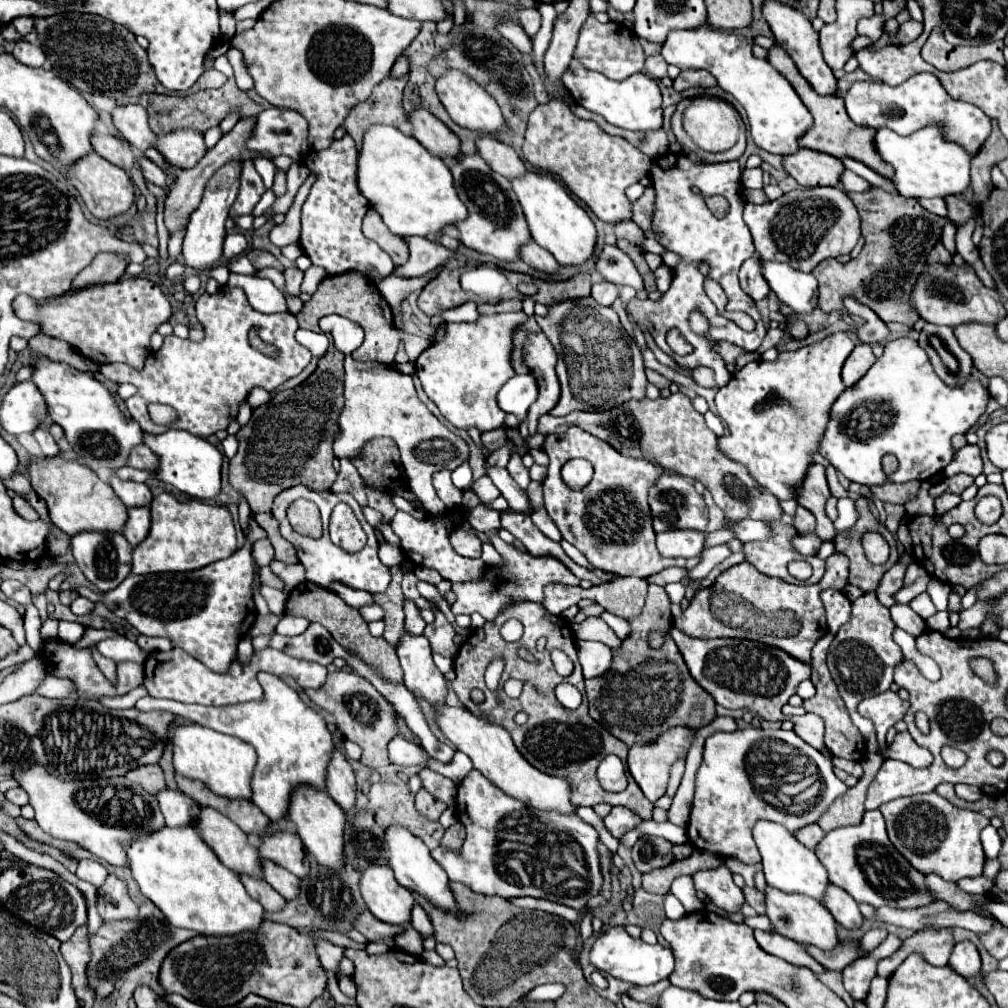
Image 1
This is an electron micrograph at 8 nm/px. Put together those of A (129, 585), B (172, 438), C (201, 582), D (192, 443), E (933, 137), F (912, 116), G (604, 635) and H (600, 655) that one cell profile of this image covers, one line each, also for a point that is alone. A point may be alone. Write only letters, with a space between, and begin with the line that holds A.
A C
B D
E
F
G
H

